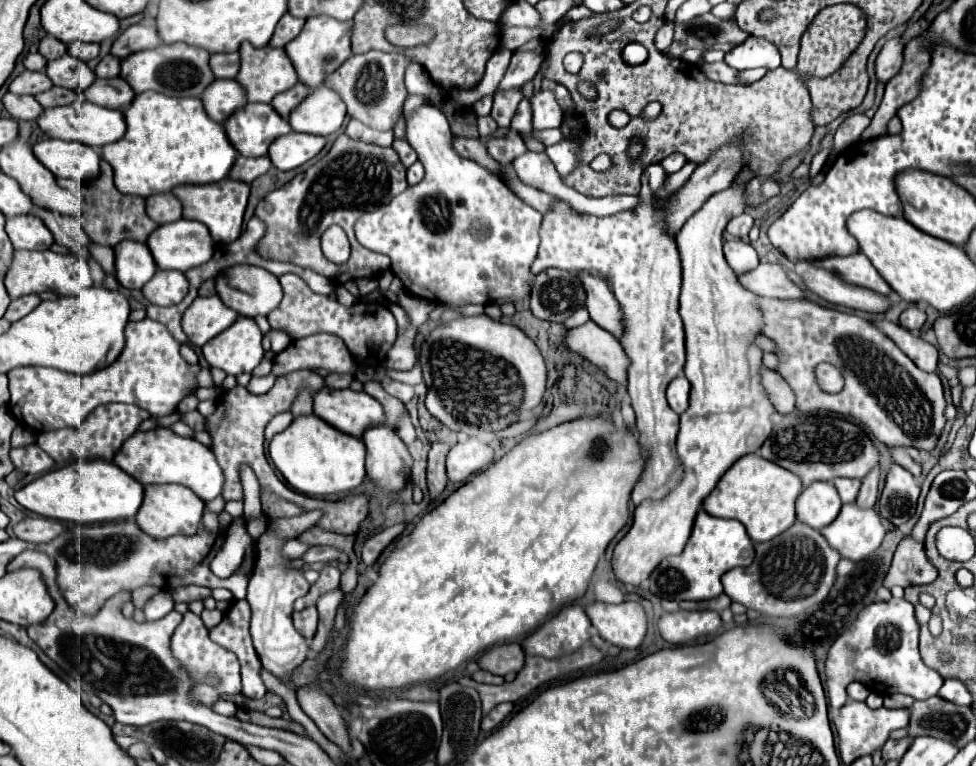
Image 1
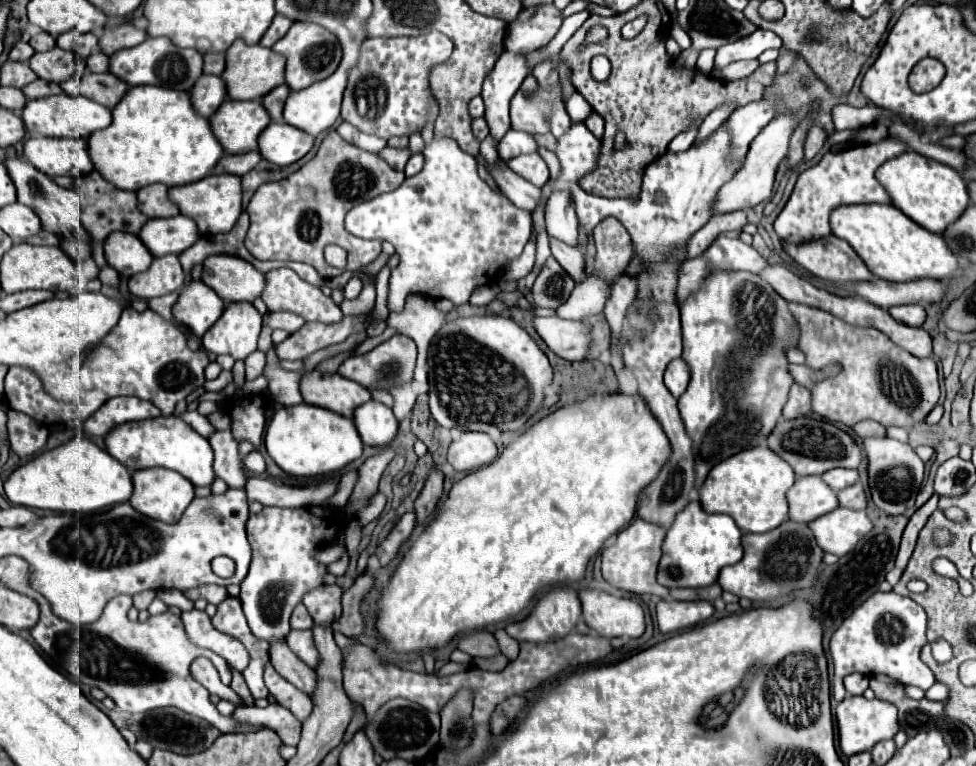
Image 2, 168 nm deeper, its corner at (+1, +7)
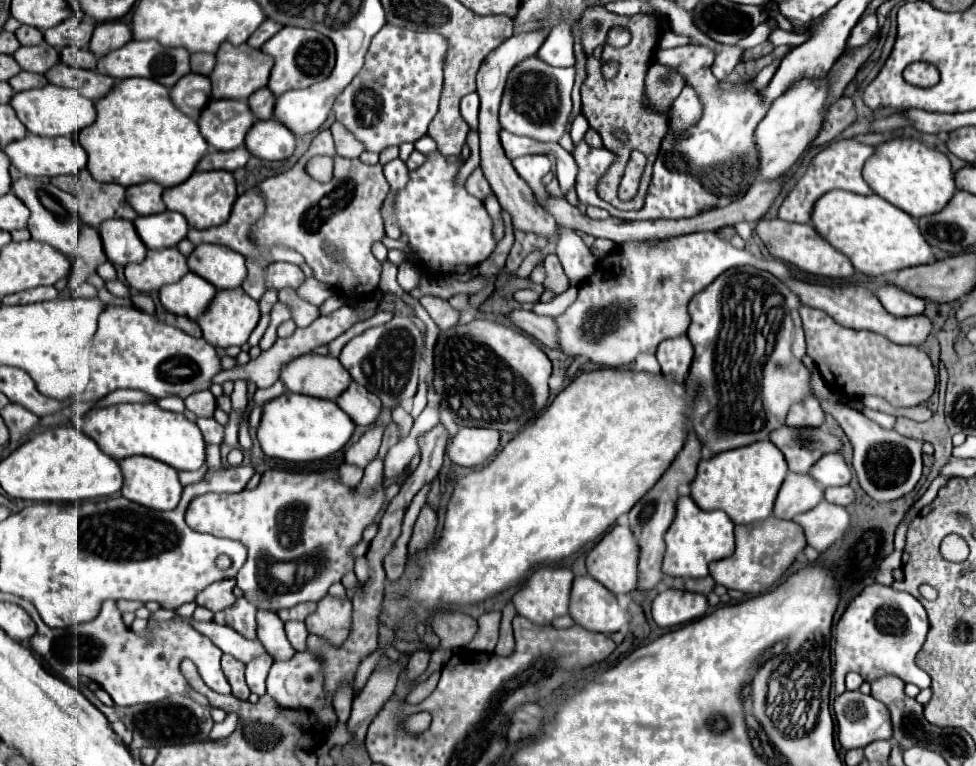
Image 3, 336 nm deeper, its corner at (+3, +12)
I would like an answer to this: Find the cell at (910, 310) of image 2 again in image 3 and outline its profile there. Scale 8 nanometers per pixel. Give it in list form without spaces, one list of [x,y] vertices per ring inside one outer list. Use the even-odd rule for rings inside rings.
[[[884,284],[884,286],[876,288],[874,294],[882,302],[882,306],[894,316],[922,314],[924,306],[926,306],[926,300],[920,300],[918,296],[912,296],[910,292],[904,292],[902,288],[896,288],[892,284]]]

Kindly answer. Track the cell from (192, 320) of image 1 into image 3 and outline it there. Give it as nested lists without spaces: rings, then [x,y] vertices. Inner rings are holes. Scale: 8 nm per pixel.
[[[188,272],[176,284],[166,284],[158,292],[158,298],[168,312],[196,320],[212,302],[214,294],[216,288],[208,284],[208,280]]]

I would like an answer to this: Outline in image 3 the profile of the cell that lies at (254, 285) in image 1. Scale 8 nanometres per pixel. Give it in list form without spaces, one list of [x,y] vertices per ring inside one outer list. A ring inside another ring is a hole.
[[[198,244],[188,256],[188,268],[218,290],[238,288],[246,278],[244,256],[218,244]]]

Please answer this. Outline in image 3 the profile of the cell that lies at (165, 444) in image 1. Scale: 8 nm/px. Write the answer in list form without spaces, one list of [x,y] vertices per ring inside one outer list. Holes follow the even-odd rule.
[[[114,404],[94,408],[84,416],[72,418],[74,426],[88,434],[102,452],[120,460],[128,456],[150,456],[176,470],[198,470],[206,460],[206,444],[200,428],[184,414],[162,410],[158,404]]]

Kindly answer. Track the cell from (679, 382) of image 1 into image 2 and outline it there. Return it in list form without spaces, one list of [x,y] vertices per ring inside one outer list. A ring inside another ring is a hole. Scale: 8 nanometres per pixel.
[[[674,359],[674,361],[668,365],[666,373],[664,373],[664,383],[666,383],[668,391],[678,399],[678,397],[686,391],[688,381],[690,381],[690,373],[688,373],[686,363],[684,363],[682,359]]]

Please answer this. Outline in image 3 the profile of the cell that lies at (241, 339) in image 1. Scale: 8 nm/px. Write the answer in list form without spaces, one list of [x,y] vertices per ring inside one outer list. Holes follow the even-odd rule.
[[[232,288],[232,290],[218,290],[216,300],[208,304],[208,312],[196,320],[202,328],[204,340],[216,348],[228,348],[228,346],[244,346],[248,342],[250,332],[256,328],[260,318],[260,308],[258,302],[252,300],[242,288]]]

